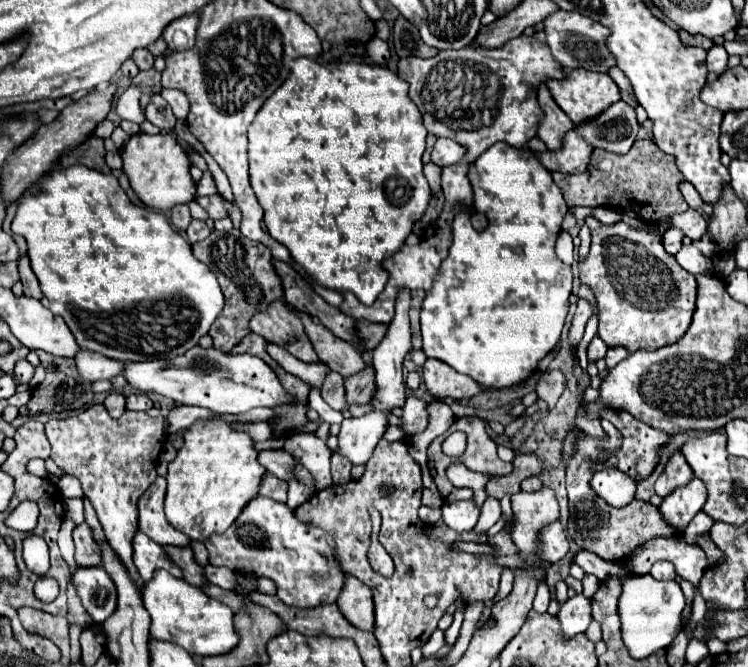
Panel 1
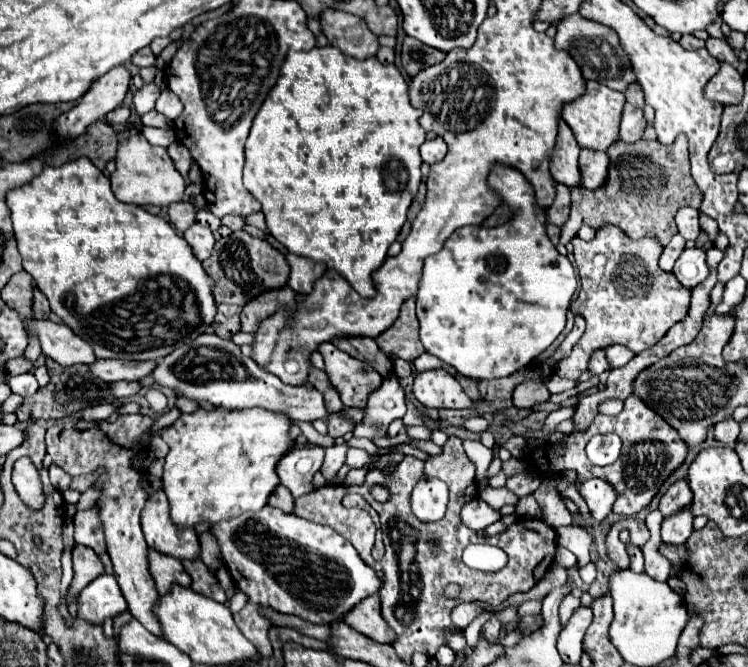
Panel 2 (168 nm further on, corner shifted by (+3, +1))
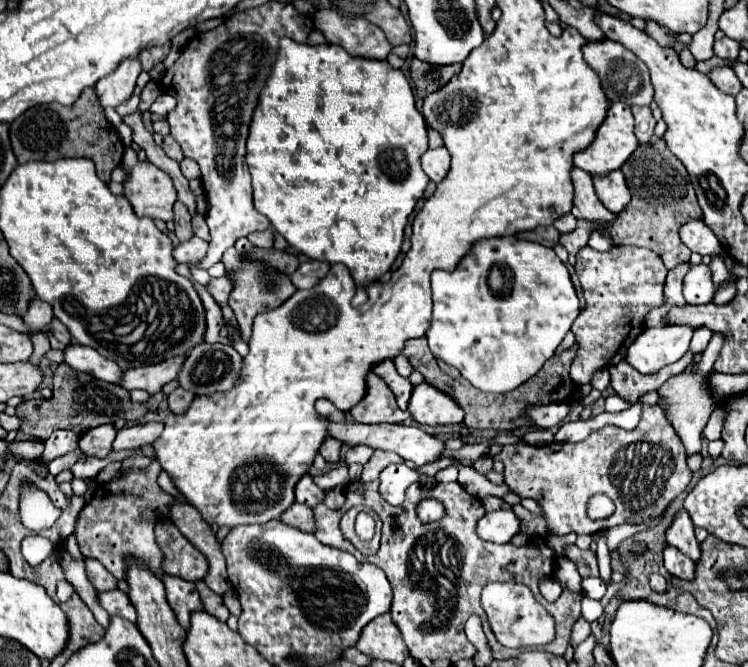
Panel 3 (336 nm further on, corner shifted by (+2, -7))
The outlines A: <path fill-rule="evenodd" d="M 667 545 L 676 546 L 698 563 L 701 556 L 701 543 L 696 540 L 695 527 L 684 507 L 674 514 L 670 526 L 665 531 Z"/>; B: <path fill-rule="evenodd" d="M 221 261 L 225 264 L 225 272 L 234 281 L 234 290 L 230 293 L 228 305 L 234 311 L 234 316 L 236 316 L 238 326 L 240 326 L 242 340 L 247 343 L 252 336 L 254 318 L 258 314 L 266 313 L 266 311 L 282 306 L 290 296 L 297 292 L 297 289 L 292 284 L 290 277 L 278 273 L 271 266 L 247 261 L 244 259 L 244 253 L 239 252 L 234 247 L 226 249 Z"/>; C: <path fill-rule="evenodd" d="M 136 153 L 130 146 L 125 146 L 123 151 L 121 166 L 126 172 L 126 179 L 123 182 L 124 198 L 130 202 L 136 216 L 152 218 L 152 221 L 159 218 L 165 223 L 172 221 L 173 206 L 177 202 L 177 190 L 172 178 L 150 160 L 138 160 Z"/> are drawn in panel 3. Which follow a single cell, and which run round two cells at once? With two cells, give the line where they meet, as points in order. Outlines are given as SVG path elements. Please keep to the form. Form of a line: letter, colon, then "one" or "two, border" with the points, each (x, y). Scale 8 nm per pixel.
A: one
B: one
C: one

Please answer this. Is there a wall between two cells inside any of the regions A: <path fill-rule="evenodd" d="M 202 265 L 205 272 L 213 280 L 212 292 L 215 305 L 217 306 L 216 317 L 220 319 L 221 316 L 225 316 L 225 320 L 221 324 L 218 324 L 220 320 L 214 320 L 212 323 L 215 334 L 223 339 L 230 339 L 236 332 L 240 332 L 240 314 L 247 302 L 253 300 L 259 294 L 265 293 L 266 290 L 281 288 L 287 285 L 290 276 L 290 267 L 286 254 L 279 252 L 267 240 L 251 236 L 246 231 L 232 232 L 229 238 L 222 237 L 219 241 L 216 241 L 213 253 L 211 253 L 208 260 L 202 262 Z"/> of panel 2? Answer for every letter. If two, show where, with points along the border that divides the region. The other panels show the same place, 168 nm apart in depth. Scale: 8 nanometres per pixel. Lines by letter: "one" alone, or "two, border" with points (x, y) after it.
A: one

